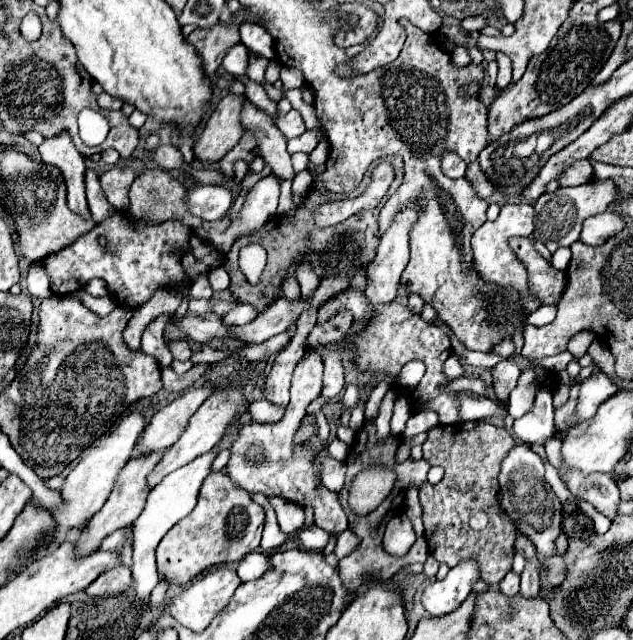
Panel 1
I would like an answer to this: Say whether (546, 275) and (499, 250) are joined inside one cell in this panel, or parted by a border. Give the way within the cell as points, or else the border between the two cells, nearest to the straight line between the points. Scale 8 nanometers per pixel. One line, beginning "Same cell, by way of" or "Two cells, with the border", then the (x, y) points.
Two cells, with the border (532, 236), (510, 238), (510, 248), (515, 253), (515, 257), (523, 262), (527, 270), (529, 293), (538, 301), (540, 306)

